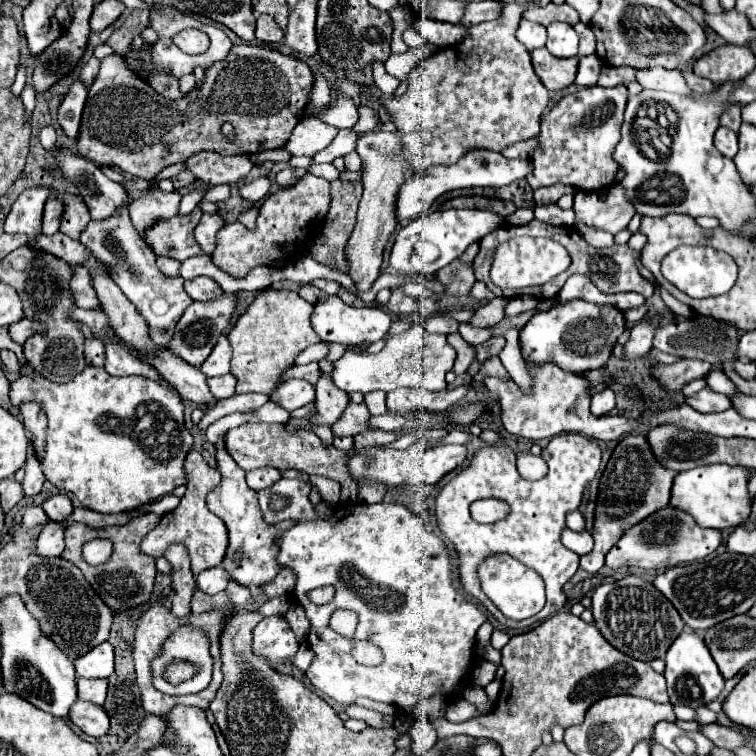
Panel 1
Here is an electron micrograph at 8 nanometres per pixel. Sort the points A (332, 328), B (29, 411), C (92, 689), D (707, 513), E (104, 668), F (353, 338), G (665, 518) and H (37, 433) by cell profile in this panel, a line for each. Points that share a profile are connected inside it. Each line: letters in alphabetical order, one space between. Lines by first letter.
A F
B H
C
D
E
G

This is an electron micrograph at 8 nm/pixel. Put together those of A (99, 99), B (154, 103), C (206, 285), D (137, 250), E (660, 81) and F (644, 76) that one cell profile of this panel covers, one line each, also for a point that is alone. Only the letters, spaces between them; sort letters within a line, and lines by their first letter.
A B
C
D
E F

